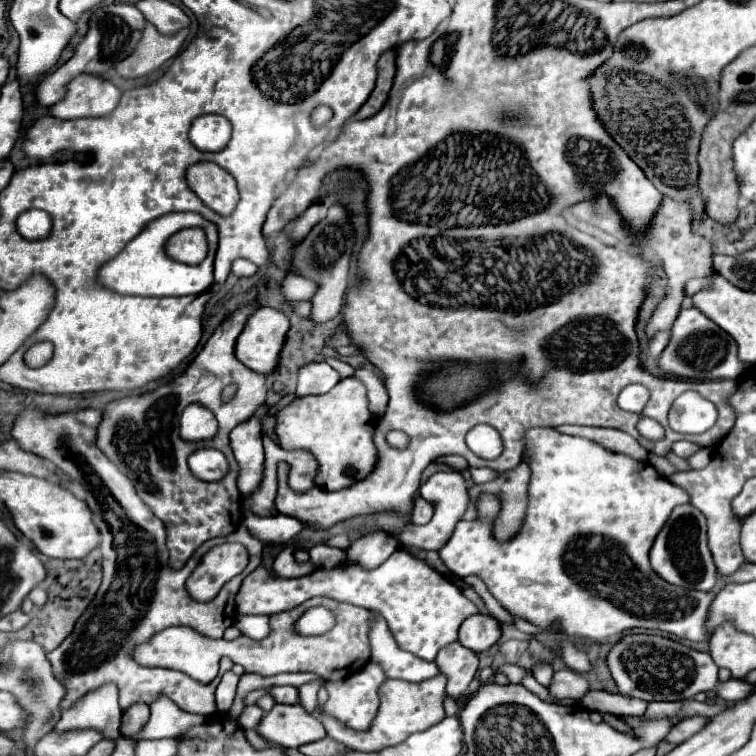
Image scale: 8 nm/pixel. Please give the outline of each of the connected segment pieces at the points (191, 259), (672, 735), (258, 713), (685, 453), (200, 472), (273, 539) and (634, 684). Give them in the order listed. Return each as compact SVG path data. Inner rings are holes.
M201 228L183 229L167 242L167 254L185 264L199 264L207 256L207 240Z
M691 716L691 718L685 718L677 724L671 726L669 734L665 736L665 742L673 744L673 746L679 746L683 744L687 738L691 738L693 734L697 734L705 724L709 722L709 718L703 718L703 716Z
M251 704L251 706L245 706L245 710L243 710L243 714L239 716L239 724L245 728L245 730L249 730L249 728L255 728L257 724L259 724L259 720L261 720L261 716L263 716L263 710L257 706L257 704Z
M680 440L672 445L672 451L677 456L682 458L688 458L689 456L697 452L699 449L699 446L687 440Z
M203 448L189 456L189 468L197 478L211 482L222 479L228 472L229 465L219 450Z
M243 510L243 526L255 534L265 544L285 544L291 538L295 538L307 524L303 524L299 518L275 514L275 516L255 516L247 510Z
M629 634L611 648L607 662L619 692L625 696L641 698L645 702L689 700L699 692L711 692L711 690L717 690L719 698L723 698L725 702L741 702L747 696L751 696L751 692L755 690L753 684L747 684L743 680L731 678L727 682L719 682L717 666L711 654L693 650L663 636Z

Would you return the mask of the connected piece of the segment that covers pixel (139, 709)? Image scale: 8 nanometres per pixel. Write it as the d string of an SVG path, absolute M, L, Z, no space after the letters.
M135 704L123 714L123 724L121 724L121 734L133 736L139 734L149 720L149 706L147 704Z

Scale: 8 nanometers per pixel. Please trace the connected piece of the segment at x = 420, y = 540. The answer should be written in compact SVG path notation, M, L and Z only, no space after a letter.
M439 470L439 472L431 474L425 480L425 484L420 485L419 495L435 506L435 514L433 514L431 522L417 527L408 524L398 531L397 535L395 534L395 538L397 537L397 540L401 542L401 546L415 546L415 548L423 548L423 550L441 550L443 544L447 542L447 538L451 538L455 524L461 520L463 512L467 510L469 492L467 492L465 478L457 470Z

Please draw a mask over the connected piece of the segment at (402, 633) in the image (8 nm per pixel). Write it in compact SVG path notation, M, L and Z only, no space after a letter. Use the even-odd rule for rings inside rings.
M405 548L395 550L381 566L373 570L367 570L361 564L345 562L331 570L313 570L301 578L281 578L259 566L245 576L235 602L239 614L271 616L275 612L291 610L313 596L327 596L366 609L381 610L391 633L398 636L399 646L423 660L435 660L441 648L457 640L461 622L473 614L479 614L479 608L467 596L463 596L453 582L435 572L423 560L411 556Z

